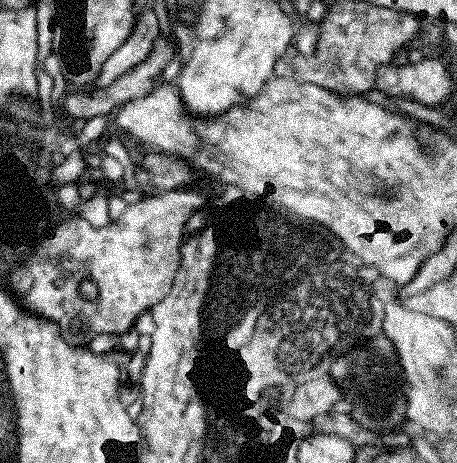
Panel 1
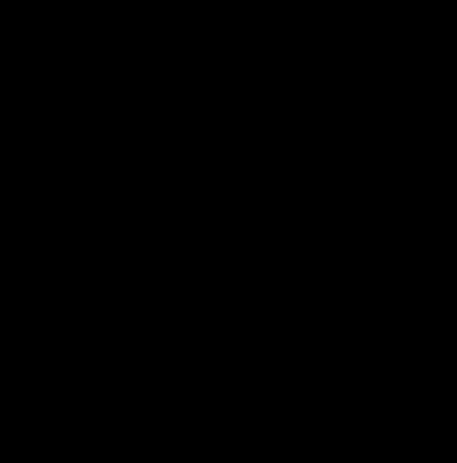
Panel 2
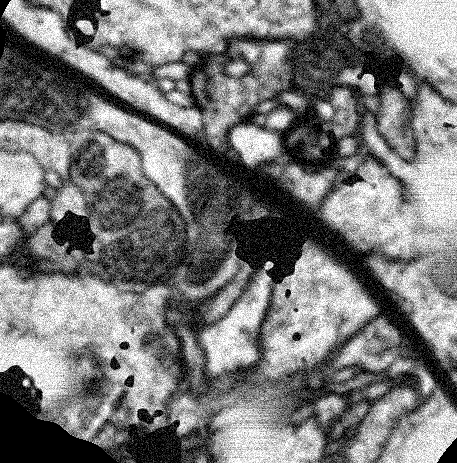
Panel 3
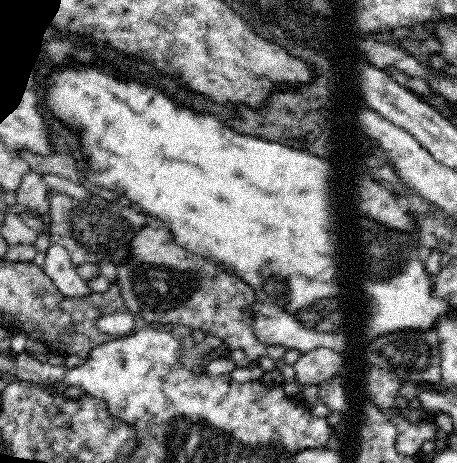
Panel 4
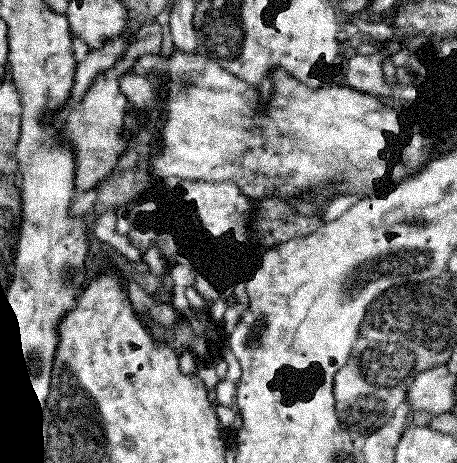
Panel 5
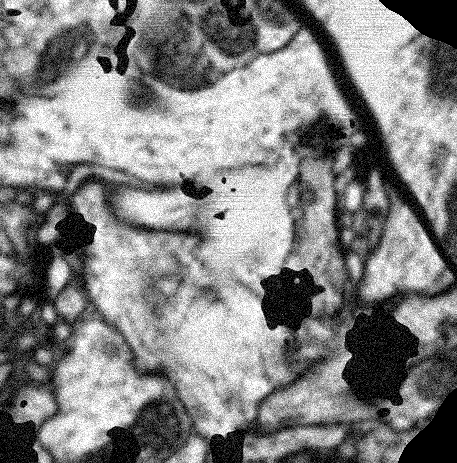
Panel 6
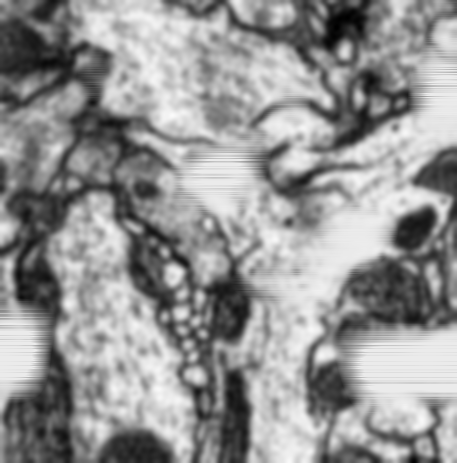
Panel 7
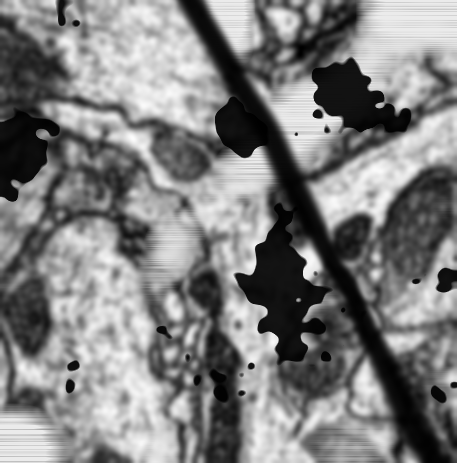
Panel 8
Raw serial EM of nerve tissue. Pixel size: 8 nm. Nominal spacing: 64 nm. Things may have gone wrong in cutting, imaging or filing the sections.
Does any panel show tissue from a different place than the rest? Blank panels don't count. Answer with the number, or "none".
4

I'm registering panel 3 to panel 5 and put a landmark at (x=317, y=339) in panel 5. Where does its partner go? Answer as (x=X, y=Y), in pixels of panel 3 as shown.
(x=178, y=160)

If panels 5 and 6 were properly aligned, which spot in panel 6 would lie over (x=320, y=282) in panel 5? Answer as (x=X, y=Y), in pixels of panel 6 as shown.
(x=229, y=134)

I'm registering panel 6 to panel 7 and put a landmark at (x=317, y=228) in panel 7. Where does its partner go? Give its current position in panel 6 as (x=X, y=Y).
(x=199, y=146)

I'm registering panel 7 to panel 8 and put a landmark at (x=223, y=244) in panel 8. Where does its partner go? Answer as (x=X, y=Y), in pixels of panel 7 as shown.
(x=247, y=255)

